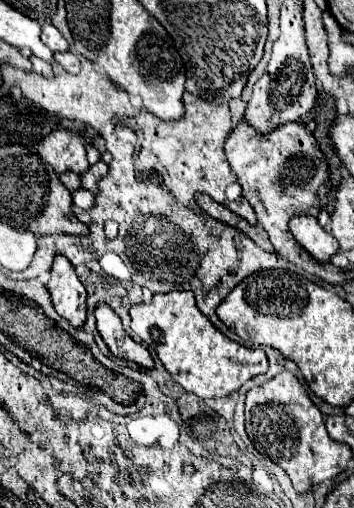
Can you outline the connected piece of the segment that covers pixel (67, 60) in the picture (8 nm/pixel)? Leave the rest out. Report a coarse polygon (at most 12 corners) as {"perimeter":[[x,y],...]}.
{"perimeter":[[58,52],[54,58],[70,74],[80,72],[80,60],[72,52]]}

